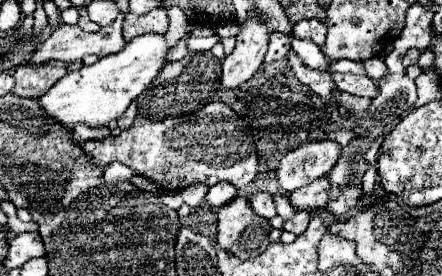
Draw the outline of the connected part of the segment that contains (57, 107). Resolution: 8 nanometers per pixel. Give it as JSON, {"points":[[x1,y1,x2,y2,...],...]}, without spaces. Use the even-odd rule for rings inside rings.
{"points":[[141,34,127,42,121,52,99,58,95,64,63,76,47,94,37,98,39,106,47,118,67,130,73,130,77,124,87,124,91,128,107,126,111,120,117,120,145,88,149,88,165,66,169,50,165,34]]}

